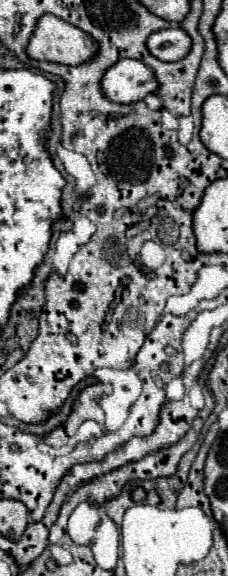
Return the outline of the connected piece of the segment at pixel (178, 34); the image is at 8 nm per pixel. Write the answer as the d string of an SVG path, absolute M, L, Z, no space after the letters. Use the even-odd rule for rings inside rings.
M170 27L156 31L146 41L148 51L160 61L180 61L190 51L190 37L180 27Z

